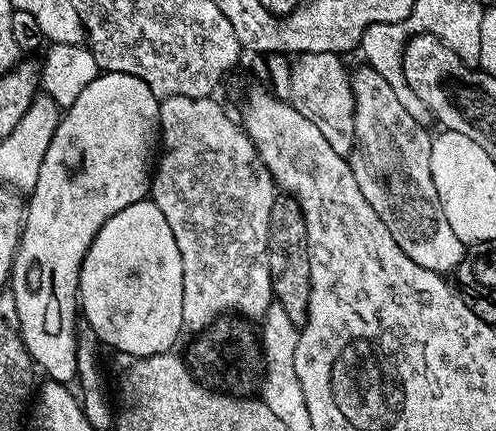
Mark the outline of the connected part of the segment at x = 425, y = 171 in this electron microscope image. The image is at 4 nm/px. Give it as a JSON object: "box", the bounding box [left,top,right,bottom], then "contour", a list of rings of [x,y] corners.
{"box":[349,64,465,276],"contour":[[[363,64],[360,70],[350,75],[351,88],[355,97],[355,137],[357,139],[354,148],[352,148],[349,161],[351,163],[351,171],[353,176],[357,176],[357,188],[361,188],[361,196],[365,196],[365,200],[369,200],[369,208],[373,208],[373,212],[377,212],[377,216],[381,216],[381,220],[385,224],[385,228],[389,228],[389,236],[393,236],[393,240],[397,240],[397,244],[401,248],[401,252],[405,252],[405,256],[409,256],[409,260],[413,260],[413,264],[421,264],[421,268],[431,270],[434,274],[444,276],[450,275],[461,264],[465,253],[465,244],[461,240],[457,240],[457,236],[453,236],[453,230],[449,228],[449,222],[445,220],[445,216],[439,207],[437,200],[437,190],[433,188],[433,178],[429,172],[429,156],[431,155],[432,135],[427,134],[427,130],[407,111],[405,103],[399,99],[396,87],[389,81],[385,80],[385,76],[381,76],[373,67]]]}

